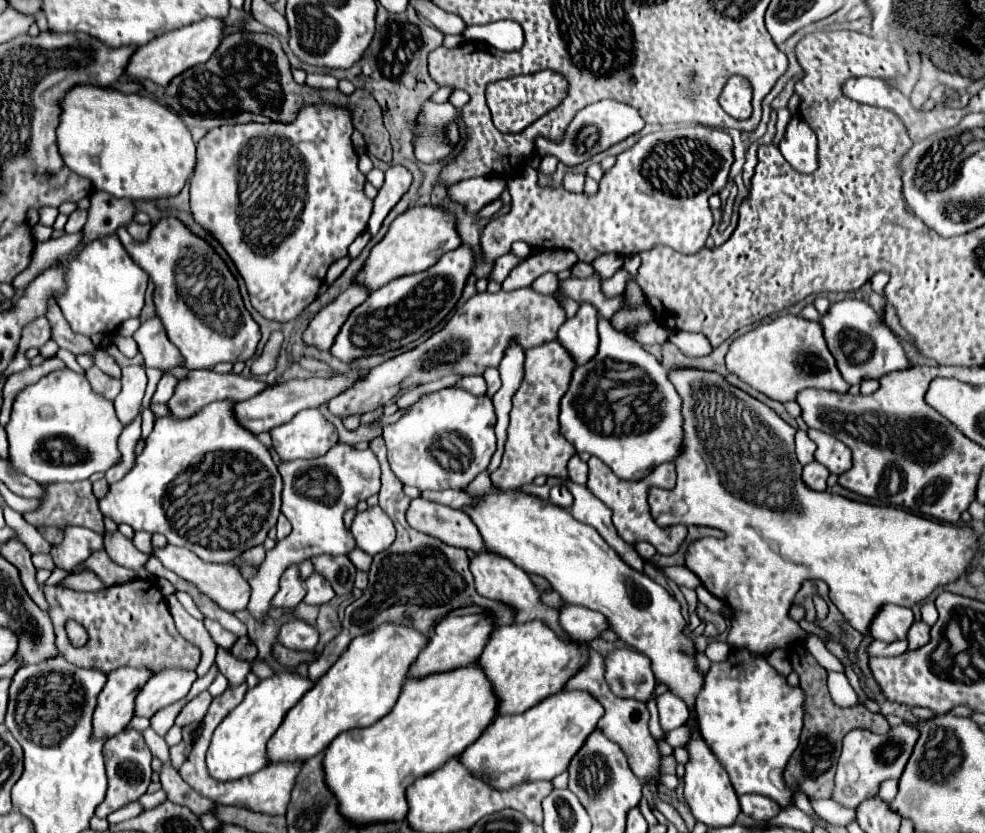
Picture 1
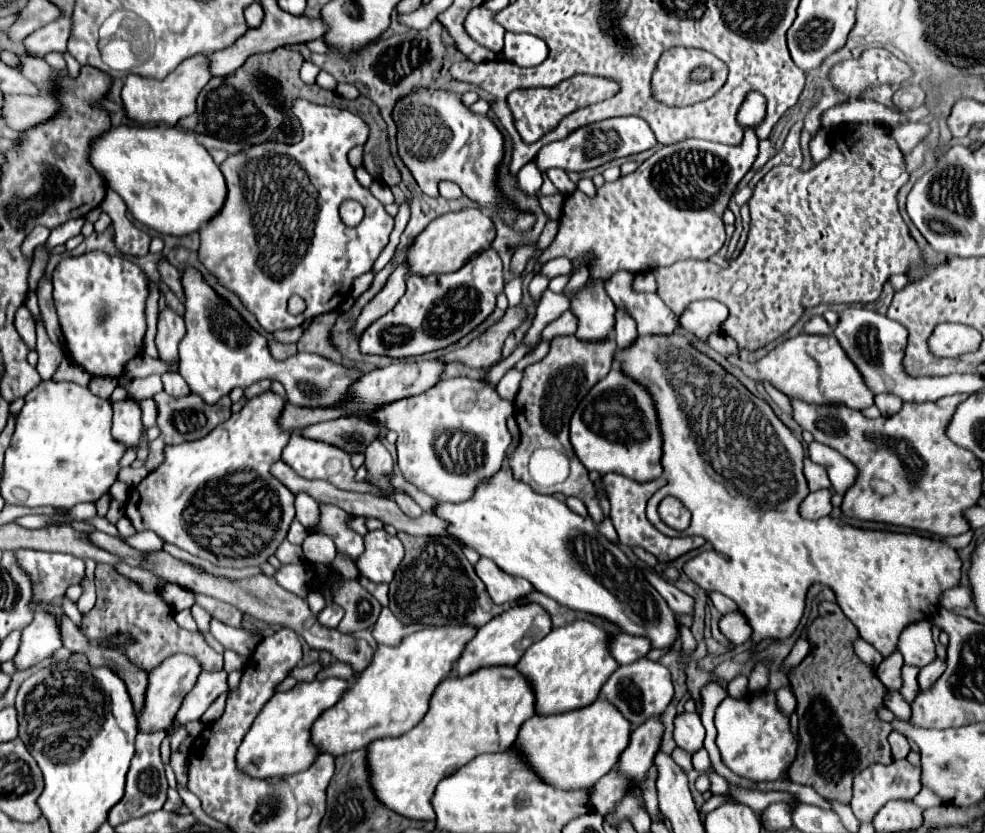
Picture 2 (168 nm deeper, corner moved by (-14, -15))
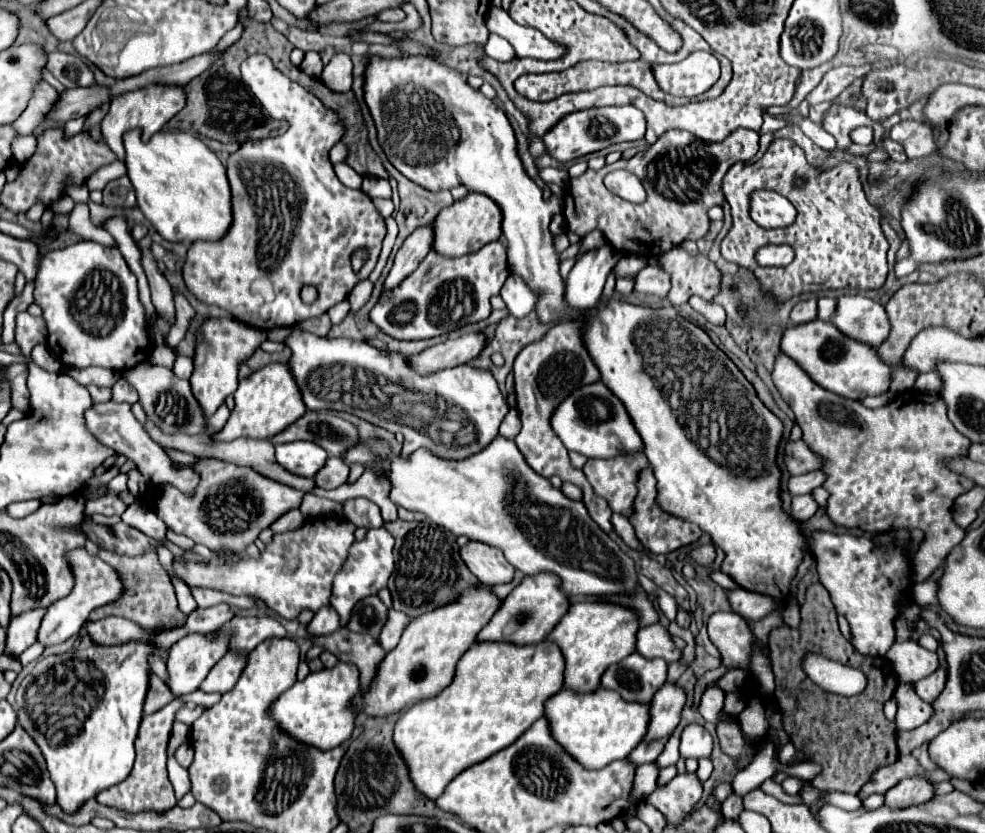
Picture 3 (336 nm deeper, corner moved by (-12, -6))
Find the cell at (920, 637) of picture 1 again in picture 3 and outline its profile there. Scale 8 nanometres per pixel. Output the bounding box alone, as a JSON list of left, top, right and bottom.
[916,664,946,702]

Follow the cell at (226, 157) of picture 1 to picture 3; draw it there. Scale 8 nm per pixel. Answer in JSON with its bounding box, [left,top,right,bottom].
[184,54,386,330]

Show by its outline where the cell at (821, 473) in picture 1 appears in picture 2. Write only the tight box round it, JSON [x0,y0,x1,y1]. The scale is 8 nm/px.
[800,491,832,519]

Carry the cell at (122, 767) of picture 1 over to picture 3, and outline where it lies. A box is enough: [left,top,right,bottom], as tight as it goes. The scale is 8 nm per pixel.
[96,700,182,812]

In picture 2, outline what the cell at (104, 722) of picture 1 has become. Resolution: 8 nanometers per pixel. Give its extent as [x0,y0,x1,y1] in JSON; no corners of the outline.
[138,653,202,731]

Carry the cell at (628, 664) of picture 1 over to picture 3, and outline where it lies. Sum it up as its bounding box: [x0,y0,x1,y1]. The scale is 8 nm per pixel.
[602,652,668,704]

